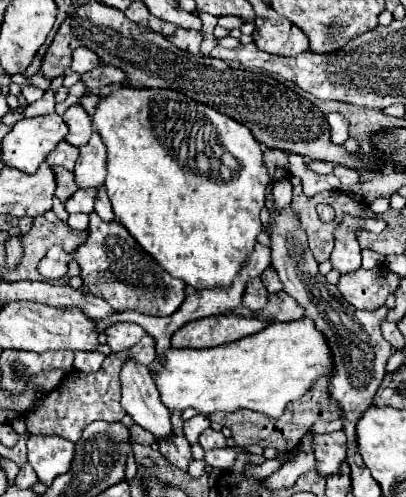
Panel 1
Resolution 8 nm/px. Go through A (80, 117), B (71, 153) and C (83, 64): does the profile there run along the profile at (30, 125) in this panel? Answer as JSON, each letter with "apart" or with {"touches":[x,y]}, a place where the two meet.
{"A":{"touches":[67,127]},"B":{"touches":[54,148]},"C":"apart"}

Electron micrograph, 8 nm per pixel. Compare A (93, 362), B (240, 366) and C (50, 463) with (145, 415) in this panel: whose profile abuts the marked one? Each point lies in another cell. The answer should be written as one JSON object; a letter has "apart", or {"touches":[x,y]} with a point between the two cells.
{"A":"apart","B":{"touches":[157,388]},"C":"apart"}

